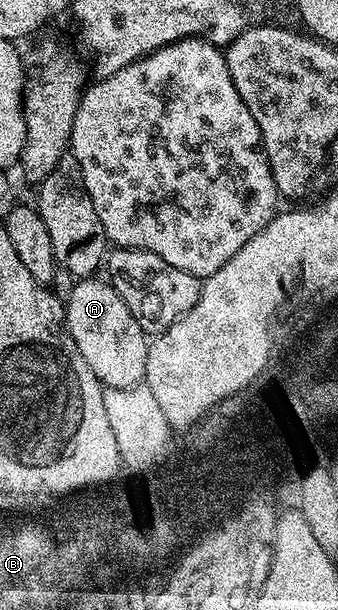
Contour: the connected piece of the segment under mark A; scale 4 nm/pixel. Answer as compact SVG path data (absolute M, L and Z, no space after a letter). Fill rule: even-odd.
M90 276L75 282L76 286L66 296L64 323L78 351L82 351L82 359L86 359L101 385L110 389L133 389L144 381L149 334L138 327L138 319L130 315L130 307L122 303L112 284L104 279L96 280Z

